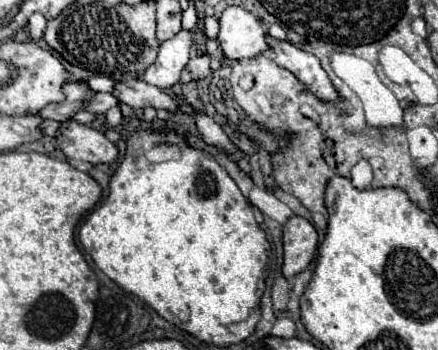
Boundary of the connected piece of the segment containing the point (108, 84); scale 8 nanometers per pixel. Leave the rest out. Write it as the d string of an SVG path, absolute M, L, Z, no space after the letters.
M89 76L89 78L77 80L77 82L87 84L89 90L93 90L93 92L111 92L113 84L115 84L111 78L103 78L103 76Z

